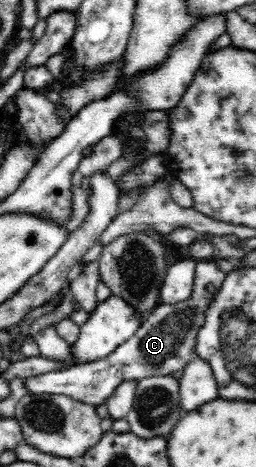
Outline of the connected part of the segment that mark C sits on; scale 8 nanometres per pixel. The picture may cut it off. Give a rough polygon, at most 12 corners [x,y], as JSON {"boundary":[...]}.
{"boundary":[[197,260],[190,298],[160,303],[108,356],[26,379],[101,405],[124,380],[172,375],[226,274]]}

